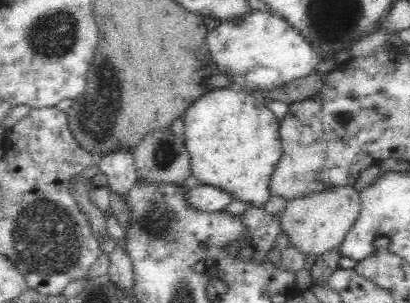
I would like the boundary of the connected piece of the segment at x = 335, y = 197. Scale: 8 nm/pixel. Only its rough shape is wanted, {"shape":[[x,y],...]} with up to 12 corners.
{"shape":[[335,187],[286,201],[281,233],[305,258],[338,249],[360,192]]}

